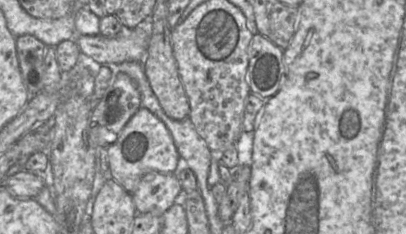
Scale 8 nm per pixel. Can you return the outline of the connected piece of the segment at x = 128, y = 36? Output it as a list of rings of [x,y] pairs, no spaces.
[[[152,18],[135,28],[124,28],[115,37],[102,35],[77,35],[79,50],[100,64],[120,64],[122,62],[143,62],[147,55],[152,34]]]

